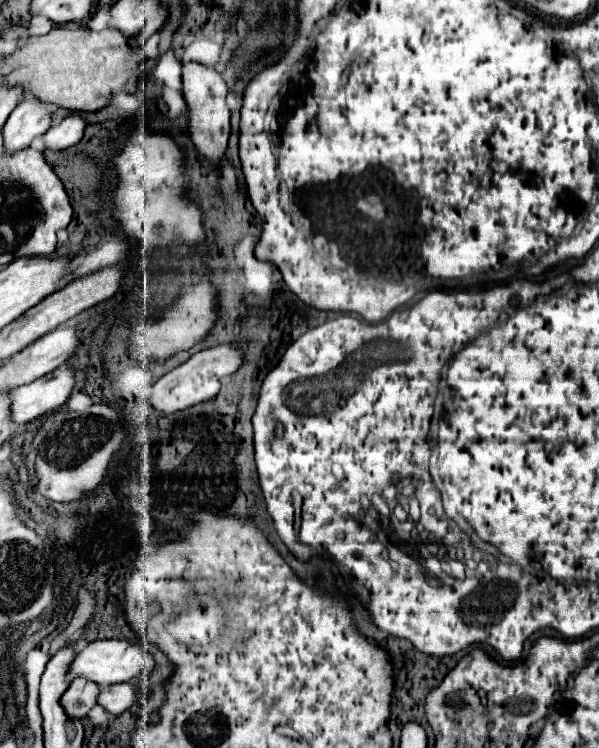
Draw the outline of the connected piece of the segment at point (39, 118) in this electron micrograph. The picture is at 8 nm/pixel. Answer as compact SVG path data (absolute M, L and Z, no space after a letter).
M25 96L23 102L9 114L3 126L3 148L7 154L29 148L33 138L45 134L51 128L51 114L57 108L51 104L39 104Z

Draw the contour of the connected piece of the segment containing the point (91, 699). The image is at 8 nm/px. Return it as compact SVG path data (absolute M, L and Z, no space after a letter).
M75 678L71 686L61 696L61 706L69 718L85 718L87 712L95 706L95 694L99 694L99 686L89 680Z

